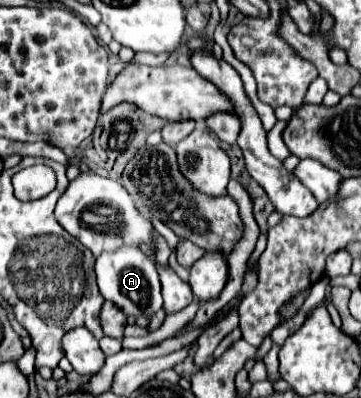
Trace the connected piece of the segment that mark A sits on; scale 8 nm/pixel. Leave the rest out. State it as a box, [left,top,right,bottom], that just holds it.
[95,246,163,320]

